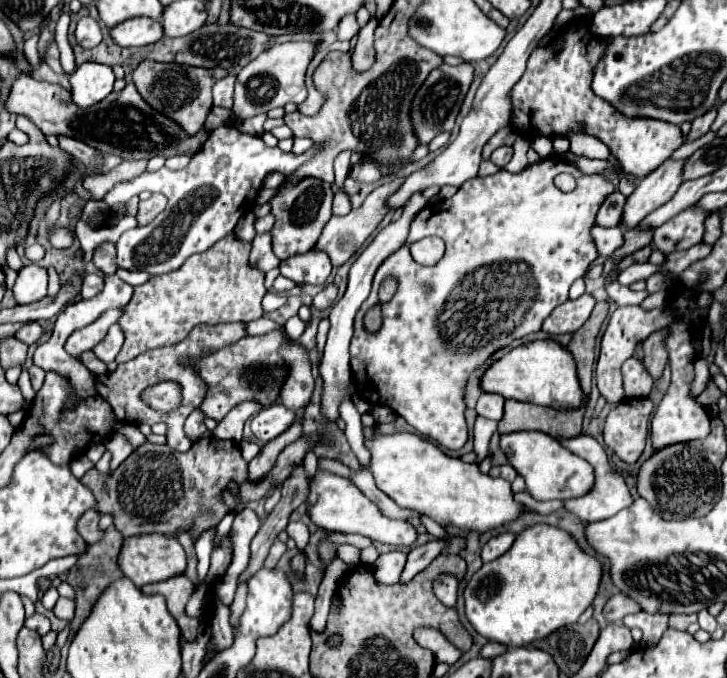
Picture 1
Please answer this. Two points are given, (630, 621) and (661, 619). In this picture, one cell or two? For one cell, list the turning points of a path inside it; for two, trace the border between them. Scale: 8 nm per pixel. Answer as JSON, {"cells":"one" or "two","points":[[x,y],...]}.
{"cells":"one","points":[[645,625]]}

